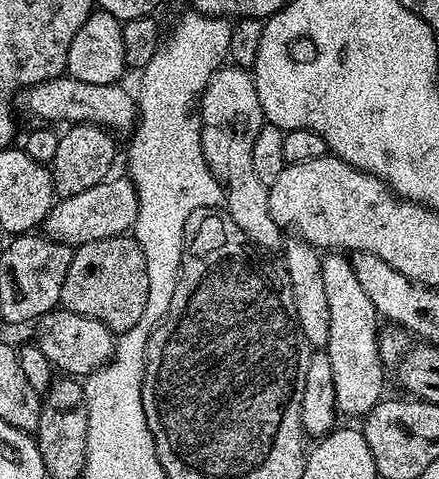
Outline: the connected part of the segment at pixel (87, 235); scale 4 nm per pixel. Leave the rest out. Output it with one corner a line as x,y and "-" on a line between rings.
122,175
116,177
101,181
96,187
88,187
88,191
55,200
44,222
45,236
51,241
77,247
105,237
129,234
137,222
138,195
131,180

